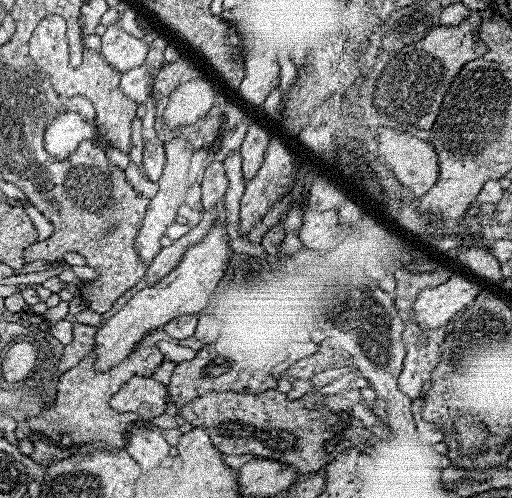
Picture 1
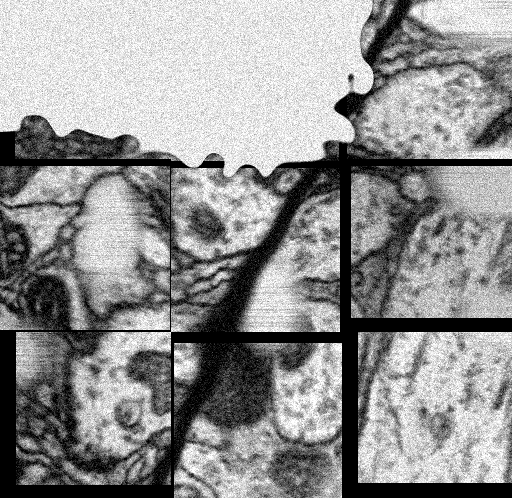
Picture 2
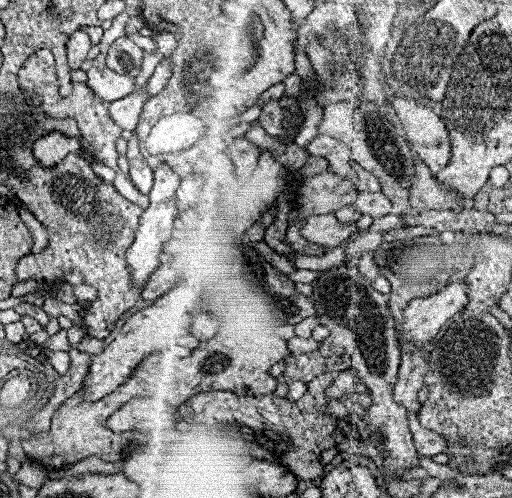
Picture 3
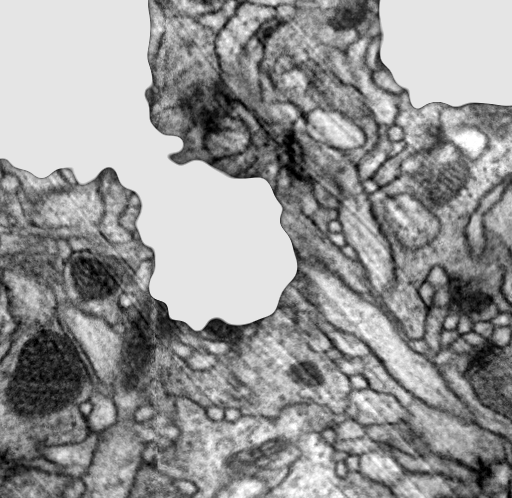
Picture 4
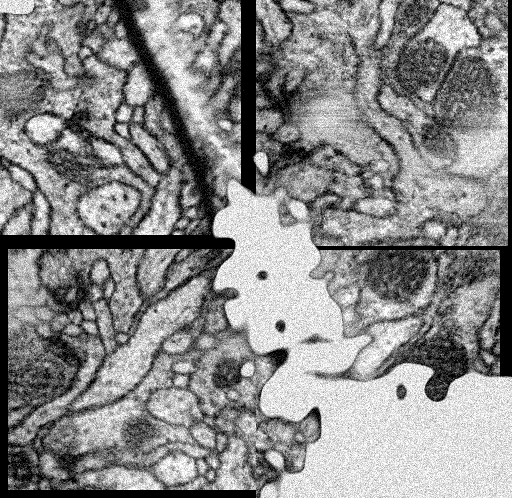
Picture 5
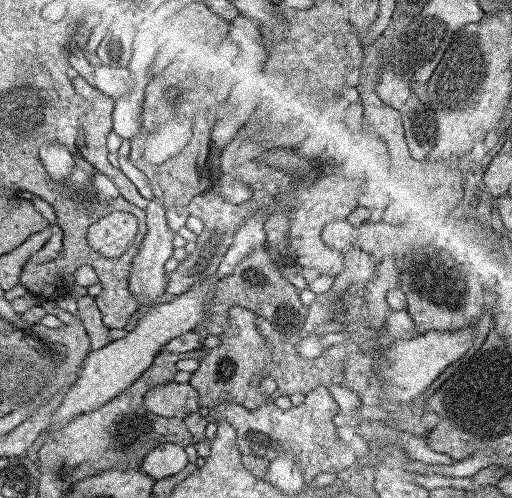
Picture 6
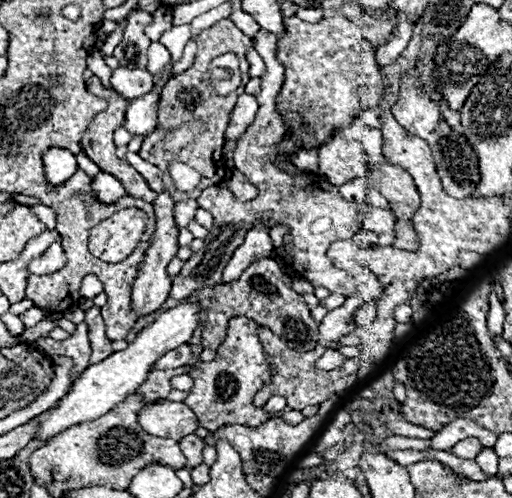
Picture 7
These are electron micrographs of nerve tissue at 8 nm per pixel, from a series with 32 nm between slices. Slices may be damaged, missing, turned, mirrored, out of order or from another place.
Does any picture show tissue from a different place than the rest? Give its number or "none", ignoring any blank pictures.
2

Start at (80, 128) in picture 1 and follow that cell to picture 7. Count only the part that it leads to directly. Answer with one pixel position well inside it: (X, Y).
(61, 165)

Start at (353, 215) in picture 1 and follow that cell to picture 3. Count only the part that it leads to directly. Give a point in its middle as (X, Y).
(348, 215)

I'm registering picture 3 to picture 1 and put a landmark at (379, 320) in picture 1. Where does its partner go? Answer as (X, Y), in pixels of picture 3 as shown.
(376, 321)

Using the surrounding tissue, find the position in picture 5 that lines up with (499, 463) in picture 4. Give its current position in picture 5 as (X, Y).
(50, 447)

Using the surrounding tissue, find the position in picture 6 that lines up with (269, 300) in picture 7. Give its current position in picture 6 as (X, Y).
(261, 290)

